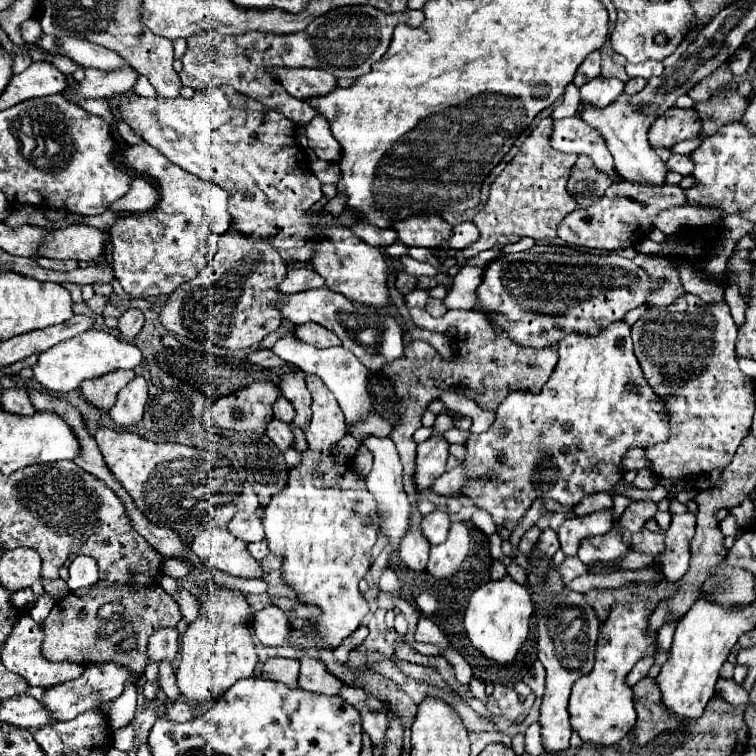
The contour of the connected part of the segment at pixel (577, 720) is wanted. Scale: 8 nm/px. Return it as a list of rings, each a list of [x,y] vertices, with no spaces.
[[[635,602],[627,606],[617,604],[613,606],[607,622],[601,626],[597,652],[595,652],[595,666],[587,676],[581,676],[573,684],[569,698],[571,726],[583,742],[591,742],[595,746],[611,746],[617,744],[621,738],[625,738],[627,732],[635,726],[633,692],[625,684],[625,676],[653,644],[653,638],[645,636],[649,616],[651,610],[645,608],[643,602]]]

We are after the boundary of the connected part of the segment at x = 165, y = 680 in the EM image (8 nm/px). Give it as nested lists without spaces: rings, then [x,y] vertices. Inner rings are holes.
[[[167,662],[159,664],[159,686],[167,694],[167,698],[171,698],[171,700],[179,698],[179,688],[175,684],[175,670]]]

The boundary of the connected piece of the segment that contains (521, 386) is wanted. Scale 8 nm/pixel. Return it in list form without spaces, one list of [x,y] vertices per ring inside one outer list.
[[[469,310],[469,318],[459,324],[459,330],[453,340],[455,356],[445,360],[431,344],[423,340],[411,340],[405,344],[405,356],[399,360],[393,360],[387,364],[387,368],[381,368],[381,372],[391,380],[395,396],[399,398],[397,402],[397,414],[399,414],[399,424],[393,426],[389,438],[395,442],[395,448],[399,452],[401,464],[405,468],[403,472],[403,482],[405,482],[405,492],[413,504],[417,504],[417,490],[413,484],[413,470],[415,470],[415,440],[413,432],[421,428],[421,418],[427,410],[427,406],[433,400],[439,400],[439,392],[449,392],[453,386],[467,388],[469,394],[473,396],[471,400],[489,412],[495,412],[499,404],[505,400],[509,392],[531,392],[537,394],[543,384],[549,380],[555,364],[557,364],[557,348],[523,348],[519,344],[513,344],[511,338],[505,332],[495,330],[485,314],[479,314],[479,310]]]

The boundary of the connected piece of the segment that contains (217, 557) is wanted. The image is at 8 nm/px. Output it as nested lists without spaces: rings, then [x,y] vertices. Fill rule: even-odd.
[[[207,528],[189,544],[191,552],[211,570],[221,570],[239,578],[261,578],[259,562],[247,552],[247,542],[231,536],[223,528]]]

